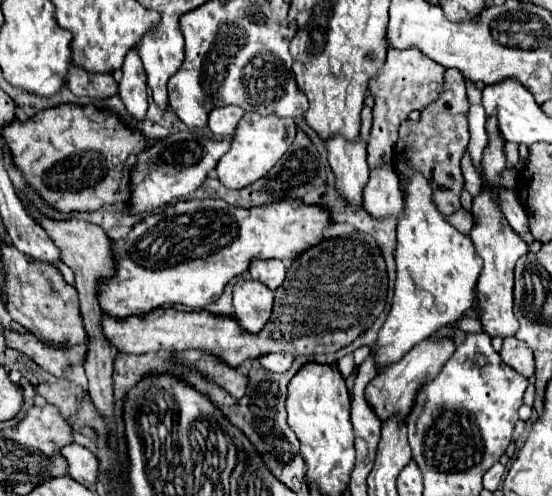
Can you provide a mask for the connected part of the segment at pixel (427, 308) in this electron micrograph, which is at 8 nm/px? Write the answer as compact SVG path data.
M418 173L408 181L408 189L404 191L406 207L402 219L398 219L394 301L372 345L376 373L384 373L388 365L398 363L416 343L428 339L436 329L462 319L474 303L474 289L482 271L480 259L476 259L470 237L456 231L436 211L430 191L428 181L420 181Z

